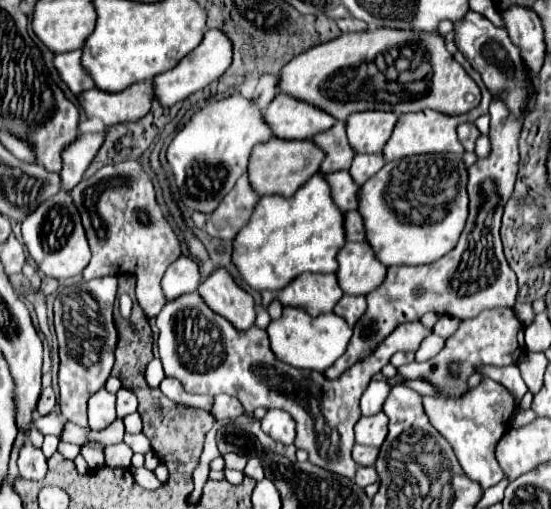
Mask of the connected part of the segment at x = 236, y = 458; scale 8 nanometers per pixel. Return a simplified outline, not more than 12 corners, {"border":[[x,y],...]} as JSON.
{"border":[[237,453],[223,455],[225,469],[243,471],[247,457]]}

